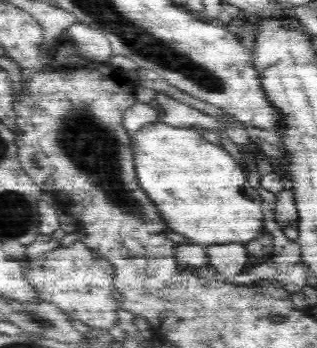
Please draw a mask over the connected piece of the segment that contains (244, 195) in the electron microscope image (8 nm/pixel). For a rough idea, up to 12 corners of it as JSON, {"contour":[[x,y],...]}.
{"contour":[[192,127],[131,137],[140,187],[192,243],[266,235],[246,170]]}

